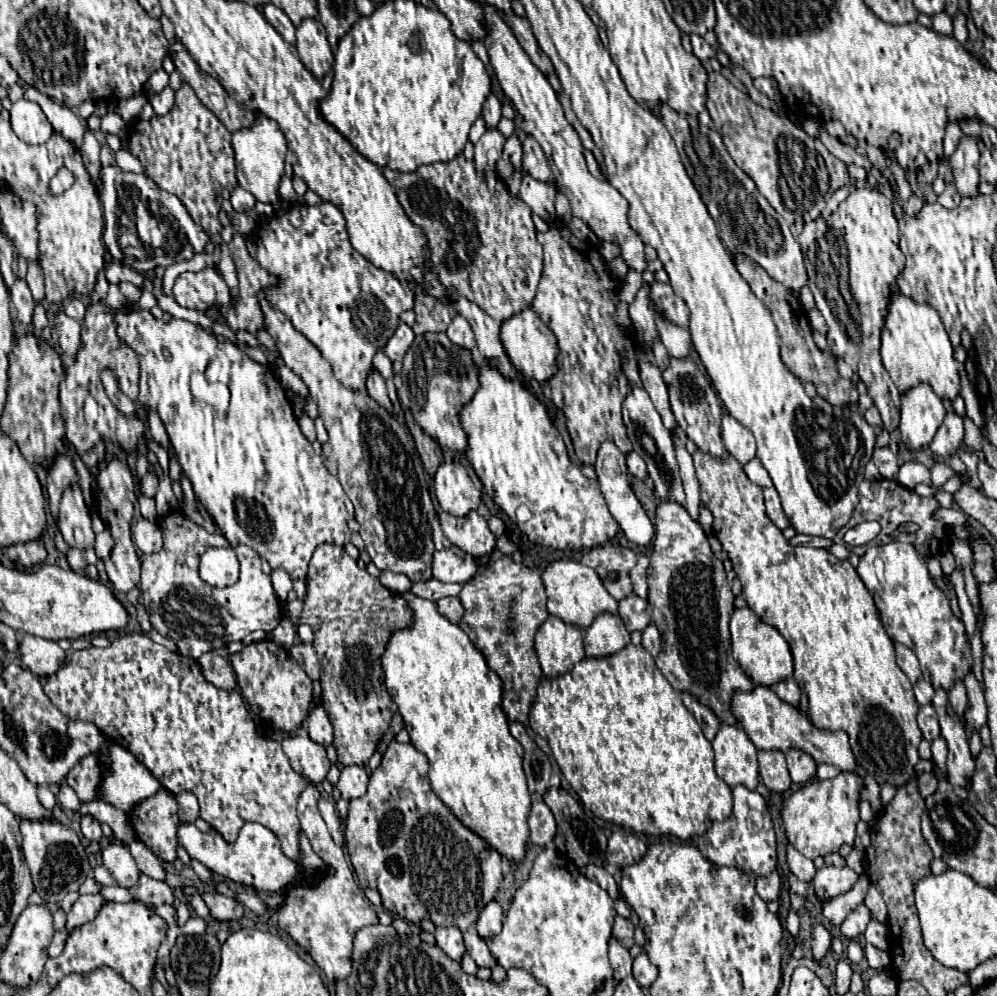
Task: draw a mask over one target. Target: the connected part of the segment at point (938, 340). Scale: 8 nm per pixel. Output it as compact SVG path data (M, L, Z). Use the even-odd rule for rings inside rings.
M902 294L892 296L886 326L882 332L880 354L884 368L888 370L900 392L906 392L924 382L930 384L940 398L954 400L960 394L960 372L964 366L954 358L954 348L950 344L948 332L932 306L916 304Z

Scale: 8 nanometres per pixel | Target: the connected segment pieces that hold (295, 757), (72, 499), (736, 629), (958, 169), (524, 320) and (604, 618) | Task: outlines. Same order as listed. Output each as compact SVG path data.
M288 736L282 740L282 746L294 772L302 774L312 784L320 784L326 778L330 770L330 762L326 758L324 746L304 736Z
M70 484L62 494L58 530L62 532L64 540L74 548L84 550L94 546L92 520L78 484Z
M750 608L734 610L730 618L730 632L732 632L732 654L736 662L742 666L742 670L752 678L754 684L774 686L776 682L792 676L794 660L788 642L778 634L776 628L758 620Z
M964 136L956 152L948 158L954 170L954 184L962 196L976 196L978 188L978 144L976 138Z
M526 308L520 314L512 316L510 320L502 322L500 336L502 336L502 344L506 348L508 358L512 360L514 368L520 370L520 374L524 374L526 378L534 378L540 384L544 384L546 380L550 380L558 372L558 368L560 368L558 340L554 336L554 332L548 328L548 324L544 324L534 310Z
M600 614L584 634L586 656L610 656L630 644L630 632L616 614Z

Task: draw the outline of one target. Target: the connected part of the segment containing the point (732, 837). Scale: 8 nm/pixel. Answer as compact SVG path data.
M744 786L732 788L732 794L734 814L726 820L712 822L712 826L700 836L698 850L704 858L712 860L718 866L732 866L744 872L752 872L754 876L766 876L776 868L776 836L766 802L758 792L752 792Z

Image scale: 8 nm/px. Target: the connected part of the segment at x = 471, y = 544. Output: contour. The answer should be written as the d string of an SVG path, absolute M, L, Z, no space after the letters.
M476 510L464 518L456 518L452 514L442 512L440 524L442 524L442 532L454 546L466 550L476 558L488 556L496 544L496 538L490 532L488 522Z

